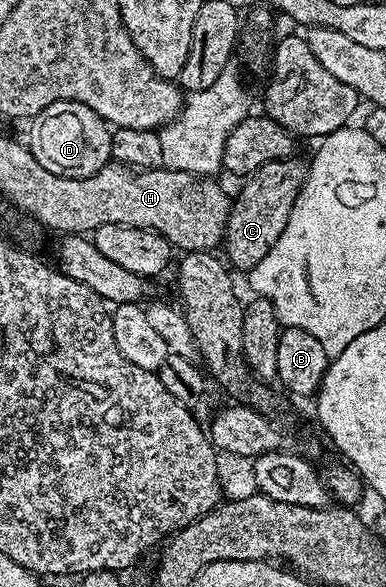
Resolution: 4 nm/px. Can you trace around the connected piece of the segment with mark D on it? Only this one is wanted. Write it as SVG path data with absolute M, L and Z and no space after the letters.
M54 102L36 115L30 127L32 129L26 137L28 149L41 166L50 170L50 174L86 178L109 163L113 129L98 114L94 114L90 106L82 106L82 102Z

